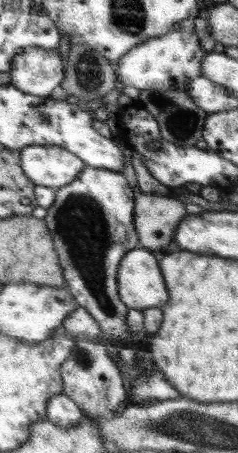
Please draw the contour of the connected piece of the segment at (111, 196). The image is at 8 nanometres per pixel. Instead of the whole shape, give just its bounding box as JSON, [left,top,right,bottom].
[43,167,139,348]

